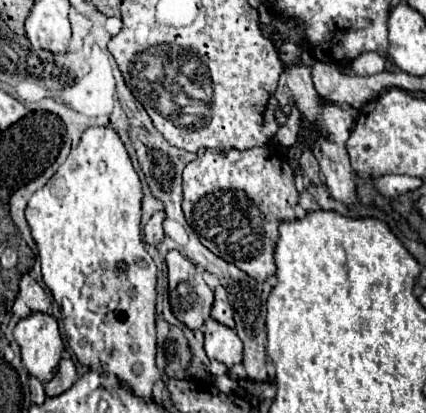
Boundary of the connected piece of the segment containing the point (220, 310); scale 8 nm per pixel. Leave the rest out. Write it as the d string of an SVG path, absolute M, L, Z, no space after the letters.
M220 285L214 289L214 295L216 295L216 301L214 301L214 307L212 307L212 317L226 325L226 327L234 327L234 317L232 317L232 307L228 303L228 297L226 297L226 289Z

